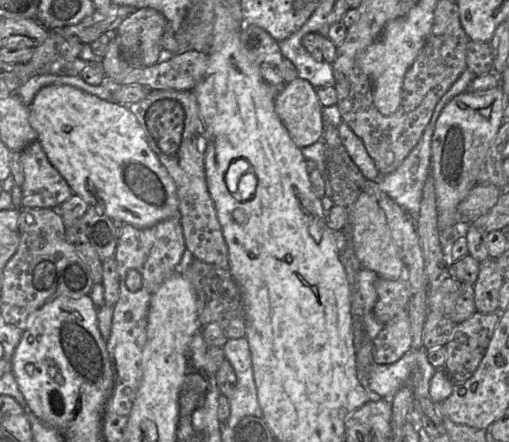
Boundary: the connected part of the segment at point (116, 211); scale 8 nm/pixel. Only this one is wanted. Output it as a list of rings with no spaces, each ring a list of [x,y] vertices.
[[[70,85],[42,87],[29,107],[29,122],[37,133],[48,160],[65,179],[73,194],[110,219],[121,220],[136,228],[148,228],[178,216],[176,186],[150,148],[145,132],[128,105],[104,100]]]

